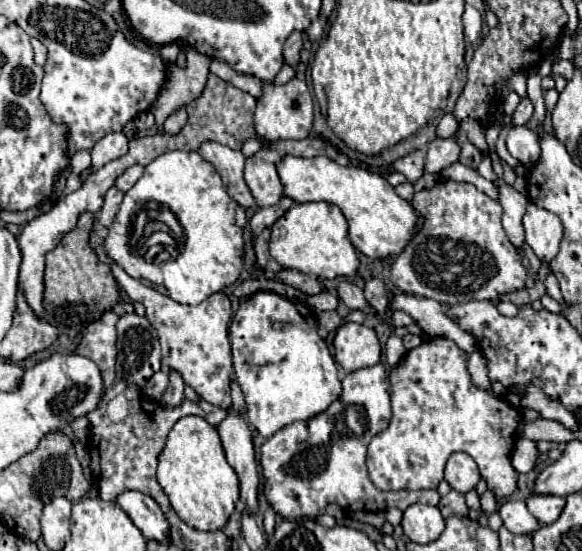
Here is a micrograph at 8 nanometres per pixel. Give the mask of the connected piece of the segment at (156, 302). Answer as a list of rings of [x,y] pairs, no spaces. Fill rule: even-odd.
[[[98,253],[100,261],[106,261],[112,267],[112,275],[118,285],[126,291],[132,301],[140,301],[146,307],[146,319],[160,335],[162,345],[162,363],[170,369],[176,369],[184,383],[190,385],[202,399],[212,405],[220,405],[228,409],[230,401],[230,373],[232,373],[232,355],[228,341],[228,323],[232,317],[230,299],[224,293],[214,293],[198,305],[182,305],[172,301],[170,297],[154,291],[152,287],[128,277],[124,269],[120,269],[114,261],[108,261],[102,253]]]

